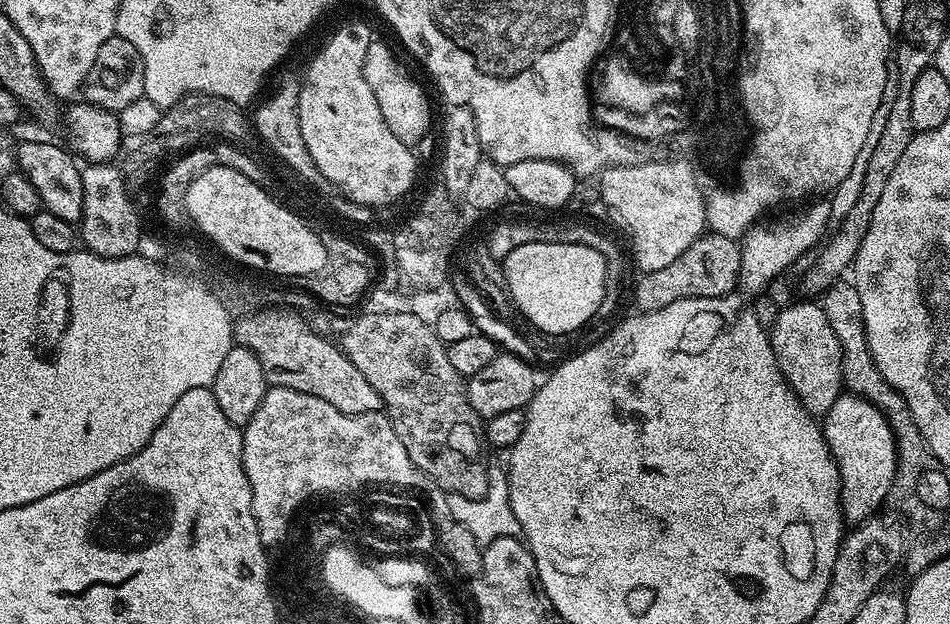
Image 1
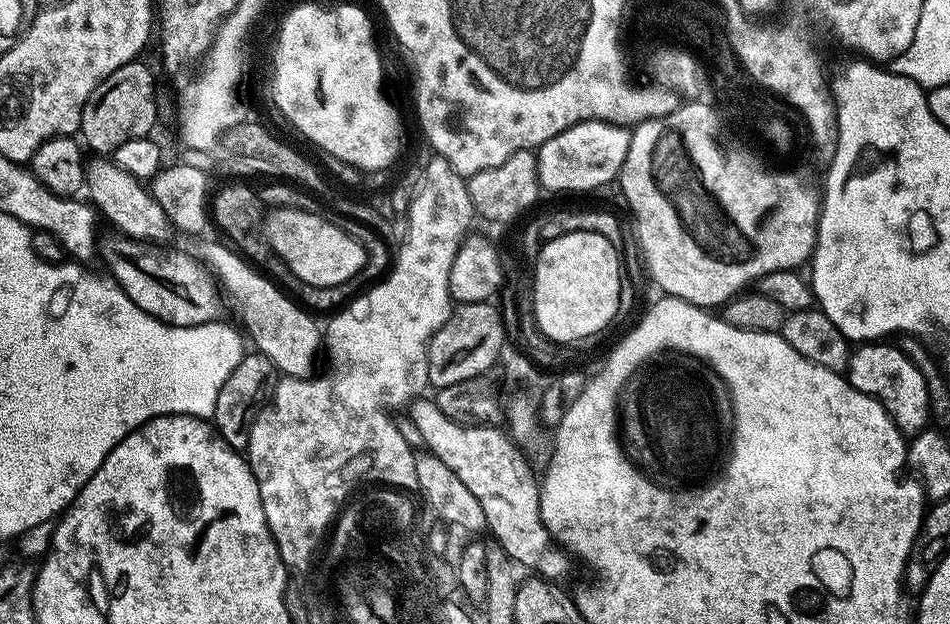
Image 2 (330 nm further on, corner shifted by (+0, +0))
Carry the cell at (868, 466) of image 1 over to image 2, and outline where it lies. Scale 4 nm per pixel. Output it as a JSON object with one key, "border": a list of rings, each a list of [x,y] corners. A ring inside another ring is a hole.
{"border":[[[864,342],[857,348],[860,349],[857,352],[855,349],[848,358],[846,369],[848,383],[862,394],[872,396],[879,402],[905,437],[911,438],[929,427],[928,387],[926,378],[922,378],[918,366],[914,366],[914,362],[910,362],[907,354],[892,342]]]}

